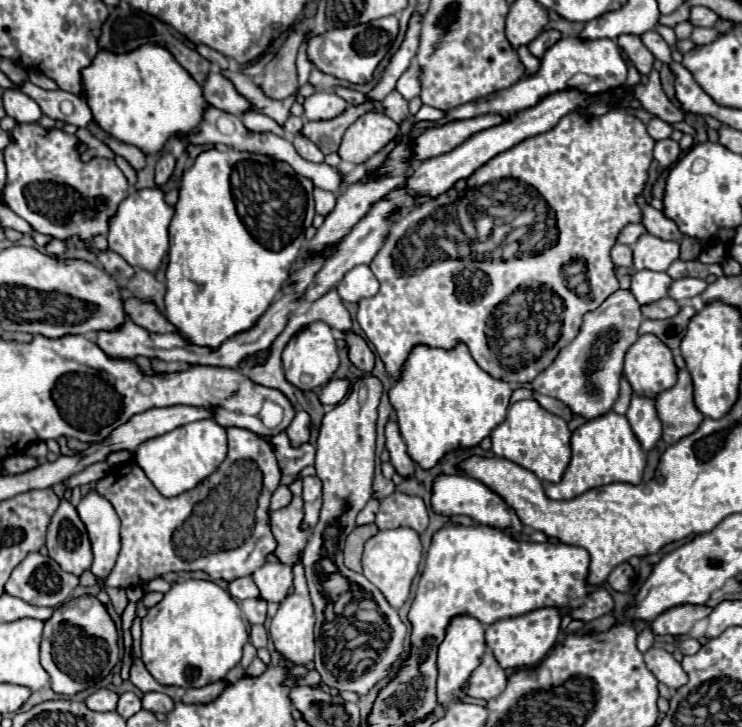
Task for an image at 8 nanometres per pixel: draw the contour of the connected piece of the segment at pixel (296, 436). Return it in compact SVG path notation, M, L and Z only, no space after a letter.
M298 410L292 424L286 428L286 434L294 446L308 442L308 438L310 438L310 416L308 416L308 412Z

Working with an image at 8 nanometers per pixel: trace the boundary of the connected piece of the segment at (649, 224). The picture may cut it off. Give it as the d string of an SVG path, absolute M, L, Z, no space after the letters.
M642 196L638 198L638 204L642 206L642 216L644 216L642 224L646 226L646 230L652 236L662 238L662 240L674 240L674 242L678 242L682 238L682 232L678 230L678 226L674 222L670 222L670 218L666 218L664 212L648 206Z

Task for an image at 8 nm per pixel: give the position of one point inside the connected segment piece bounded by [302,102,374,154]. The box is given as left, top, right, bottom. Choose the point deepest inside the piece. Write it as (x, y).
(327, 135)

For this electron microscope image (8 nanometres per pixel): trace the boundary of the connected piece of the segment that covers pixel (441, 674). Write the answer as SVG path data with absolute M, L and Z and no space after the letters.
M456 616L450 622L446 638L438 648L438 702L442 704L444 710L448 710L448 704L466 698L470 674L478 668L478 662L482 662L484 652L486 652L484 626L472 616Z

